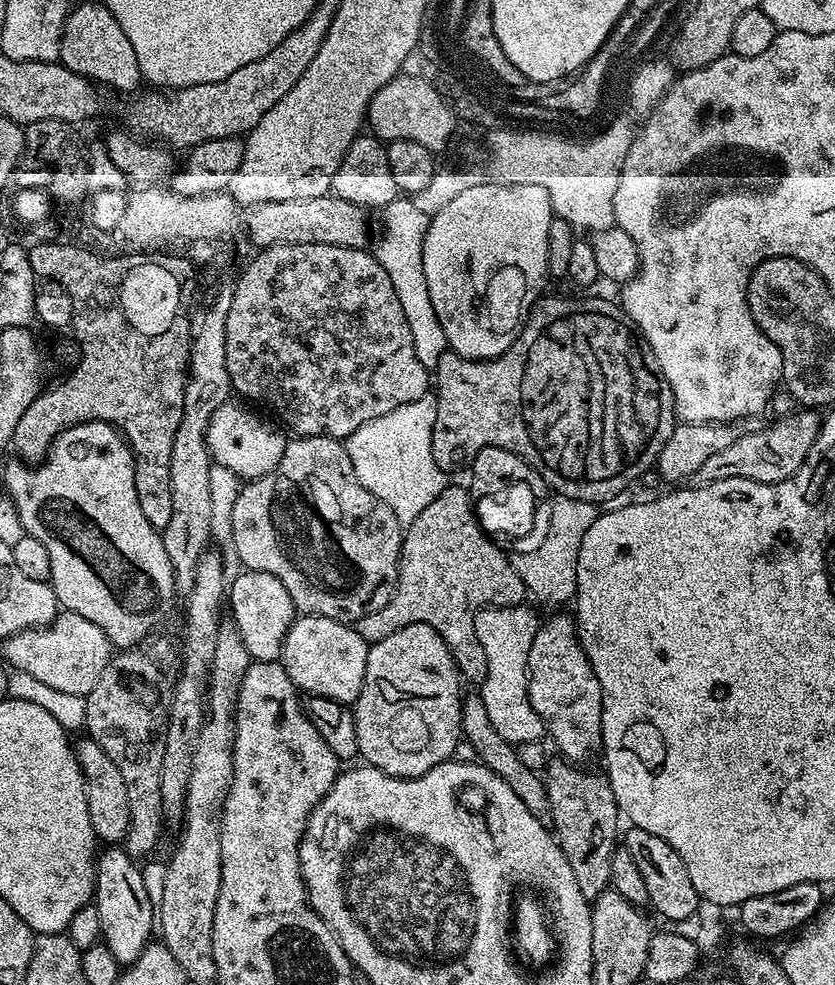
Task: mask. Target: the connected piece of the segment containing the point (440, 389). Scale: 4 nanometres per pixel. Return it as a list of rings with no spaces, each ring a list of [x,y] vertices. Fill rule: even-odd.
[[[545,295],[528,313],[524,329],[518,334],[518,338],[501,356],[495,356],[492,360],[467,360],[458,353],[446,350],[436,363],[434,369],[434,395],[436,398],[436,417],[434,418],[434,430],[432,431],[432,453],[436,463],[441,468],[448,470],[467,465],[483,448],[501,448],[518,454],[527,462],[535,472],[543,478],[545,485],[552,488],[557,497],[566,499],[578,499],[582,502],[594,505],[603,505],[603,500],[612,500],[623,488],[628,488],[647,468],[651,469],[656,463],[662,446],[666,446],[666,438],[670,438],[673,428],[678,421],[676,419],[676,399],[672,397],[672,387],[658,384],[652,376],[648,376],[648,368],[652,372],[660,372],[655,362],[647,364],[644,361],[645,353],[639,352],[636,347],[641,347],[642,337],[636,324],[624,313],[619,303],[611,304],[608,300],[567,300],[564,296]],[[656,386],[660,386],[660,416],[656,424]]]

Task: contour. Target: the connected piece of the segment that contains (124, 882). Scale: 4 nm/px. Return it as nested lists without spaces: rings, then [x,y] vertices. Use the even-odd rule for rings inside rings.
[[[112,846],[104,851],[99,853],[94,864],[94,903],[98,918],[102,921],[102,942],[121,966],[127,966],[140,957],[144,945],[153,939],[158,912],[150,902],[150,894],[146,894],[137,861],[120,846]]]

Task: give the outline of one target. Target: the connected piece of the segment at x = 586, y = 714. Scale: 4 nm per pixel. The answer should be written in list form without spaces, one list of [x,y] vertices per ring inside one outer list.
[[[571,615],[552,616],[541,623],[534,634],[534,642],[530,642],[528,655],[528,697],[534,710],[541,716],[546,725],[547,735],[552,735],[556,748],[565,761],[584,766],[587,760],[601,755],[604,739],[602,738],[602,686],[598,686],[598,678],[584,653],[584,647],[576,636],[576,621]]]

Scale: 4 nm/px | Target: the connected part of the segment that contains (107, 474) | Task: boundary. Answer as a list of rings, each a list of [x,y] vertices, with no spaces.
[[[101,420],[67,428],[52,444],[48,458],[40,461],[39,464],[33,466],[24,463],[19,458],[12,458],[12,461],[4,468],[4,488],[8,491],[5,492],[7,499],[14,502],[18,516],[22,518],[25,533],[38,538],[38,542],[42,542],[42,546],[46,546],[46,554],[50,554],[50,583],[61,609],[74,614],[82,614],[82,618],[94,622],[94,626],[101,628],[108,641],[120,650],[136,647],[141,640],[147,640],[157,631],[156,623],[171,610],[172,603],[176,600],[178,585],[170,566],[170,554],[166,554],[163,535],[157,528],[150,526],[150,522],[146,522],[146,514],[142,514],[142,506],[138,506],[136,465],[132,459],[132,449],[117,429]]]

